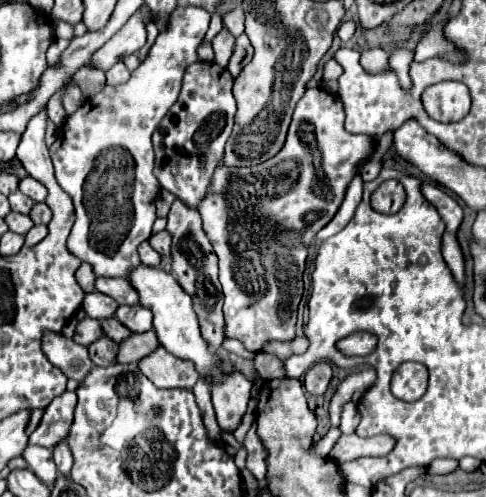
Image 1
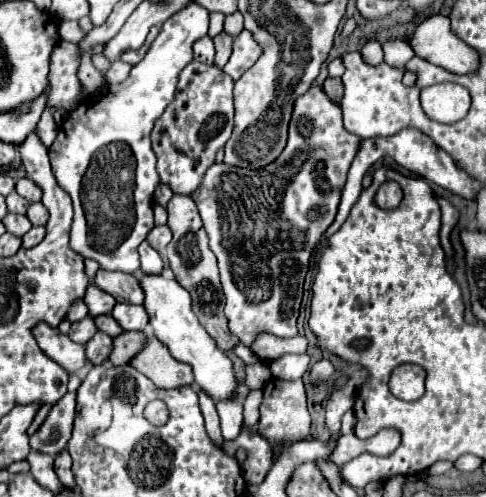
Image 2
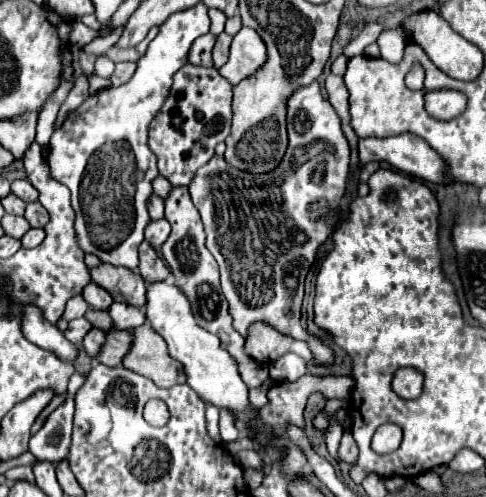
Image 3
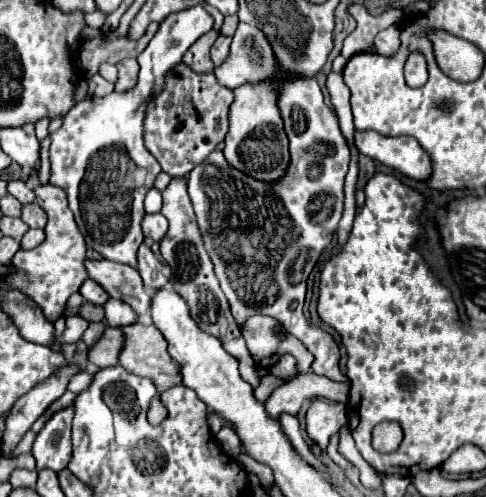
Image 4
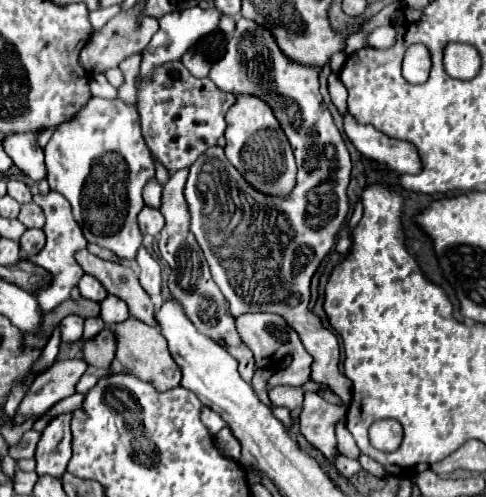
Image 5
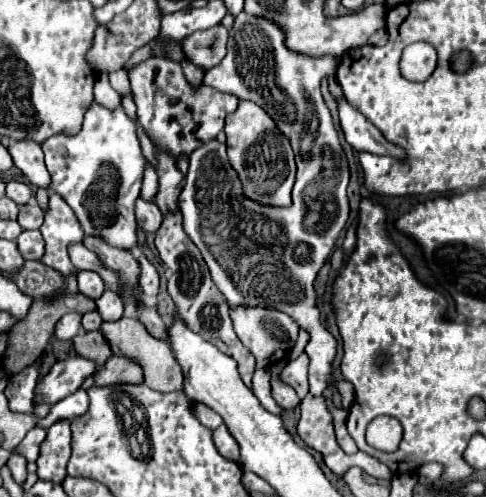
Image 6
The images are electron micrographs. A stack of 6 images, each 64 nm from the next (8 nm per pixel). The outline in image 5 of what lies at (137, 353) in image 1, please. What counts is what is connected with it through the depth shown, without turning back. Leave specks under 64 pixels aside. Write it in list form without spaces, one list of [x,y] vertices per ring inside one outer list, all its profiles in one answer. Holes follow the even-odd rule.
[[[106,326],[98,336],[84,342],[84,360],[88,364],[94,364],[96,368],[108,370],[108,366],[114,362],[116,354],[116,336],[110,326]]]

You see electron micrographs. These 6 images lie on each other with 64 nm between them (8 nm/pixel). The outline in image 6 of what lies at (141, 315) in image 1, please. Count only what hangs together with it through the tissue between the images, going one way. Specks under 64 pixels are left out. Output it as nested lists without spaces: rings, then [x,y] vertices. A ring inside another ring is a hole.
[[[106,290],[104,296],[100,296],[100,300],[96,300],[96,304],[98,304],[98,312],[104,322],[114,322],[124,316],[124,302],[120,296],[116,296],[116,292]]]

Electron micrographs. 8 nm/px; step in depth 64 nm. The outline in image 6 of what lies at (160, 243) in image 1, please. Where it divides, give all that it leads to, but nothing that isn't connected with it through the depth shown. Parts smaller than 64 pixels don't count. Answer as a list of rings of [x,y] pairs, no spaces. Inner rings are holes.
[[[140,198],[140,200],[136,202],[136,220],[138,220],[140,230],[144,230],[146,234],[154,234],[154,232],[160,228],[164,216],[162,216],[162,212],[160,212],[160,208],[158,208],[156,204],[144,202],[144,200]]]

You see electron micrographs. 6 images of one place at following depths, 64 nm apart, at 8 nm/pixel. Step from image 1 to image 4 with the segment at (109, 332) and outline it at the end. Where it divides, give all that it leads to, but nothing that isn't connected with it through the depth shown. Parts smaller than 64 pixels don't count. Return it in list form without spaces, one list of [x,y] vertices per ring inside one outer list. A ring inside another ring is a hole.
[[[86,304],[80,308],[80,316],[88,322],[106,322],[104,320],[104,308],[100,306],[94,306],[94,304]]]

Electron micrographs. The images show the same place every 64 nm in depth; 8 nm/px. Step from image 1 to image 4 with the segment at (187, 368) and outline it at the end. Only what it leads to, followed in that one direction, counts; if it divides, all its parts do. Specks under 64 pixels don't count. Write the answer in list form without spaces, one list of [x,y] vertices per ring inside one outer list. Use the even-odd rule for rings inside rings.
[[[136,322],[136,324],[130,324],[130,326],[124,326],[122,328],[124,336],[126,336],[126,342],[124,342],[124,348],[120,352],[120,364],[132,372],[132,374],[140,374],[144,378],[150,378],[156,388],[160,390],[168,390],[176,384],[182,382],[182,376],[180,376],[180,366],[176,364],[176,360],[172,360],[172,356],[168,354],[166,350],[166,340],[164,336],[160,334],[160,330],[152,324],[142,324],[142,322]]]

